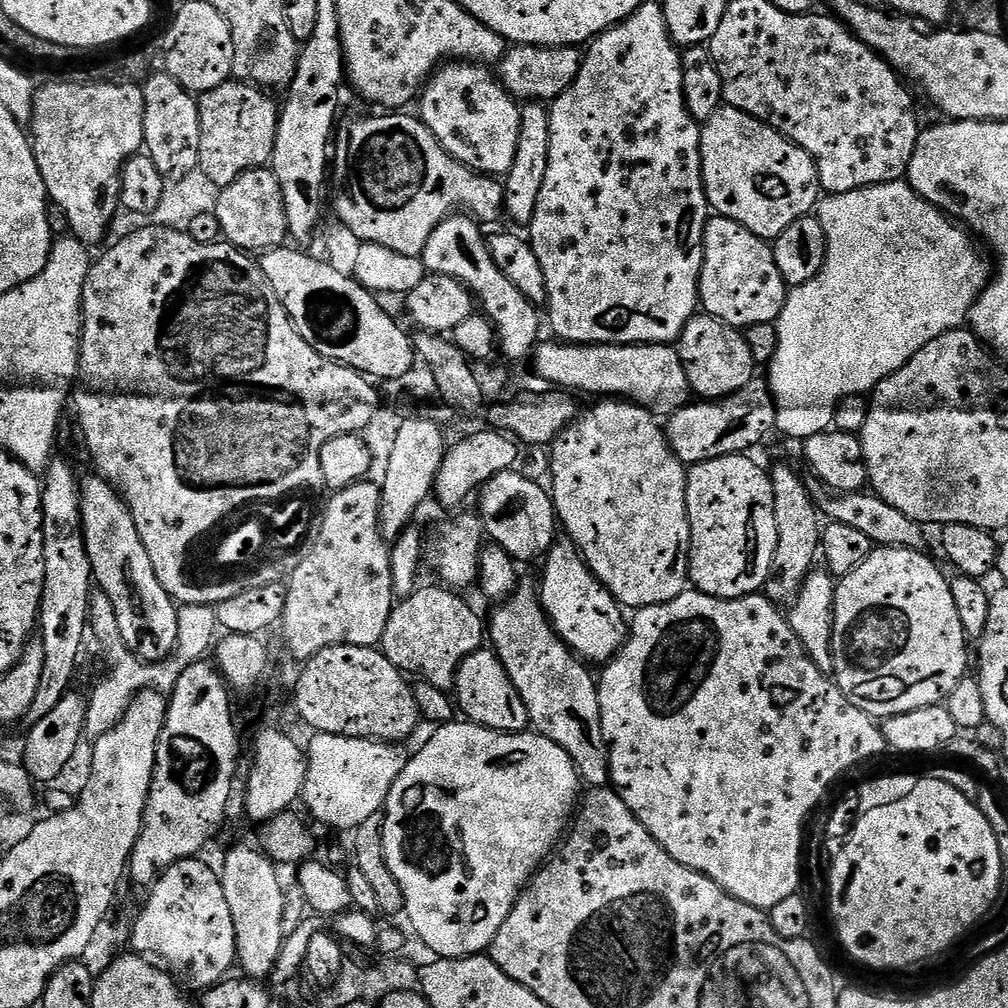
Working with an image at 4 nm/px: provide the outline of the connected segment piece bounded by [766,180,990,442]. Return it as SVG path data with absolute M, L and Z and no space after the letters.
M904 180L875 184L869 188L859 188L837 196L825 195L817 203L814 215L822 222L822 230L826 234L824 268L817 276L810 278L810 282L797 284L789 291L782 314L775 322L778 330L778 350L766 368L768 389L772 392L776 403L776 428L782 435L789 436L797 442L806 441L819 432L829 431L832 428L836 407L847 396L864 396L871 393L887 376L902 370L902 366L906 366L906 362L910 362L910 358L914 358L914 354L918 354L922 346L934 342L934 338L952 332L955 328L964 328L974 302L984 293L990 279L989 261L987 264L980 257L980 252L976 249L977 241L968 240L969 233L959 223L953 222L939 208L922 199Z

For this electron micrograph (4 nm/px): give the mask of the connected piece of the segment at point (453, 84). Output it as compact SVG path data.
M448 62L437 68L418 97L418 116L453 160L481 174L500 178L514 166L514 156L518 154L521 105L500 85L499 79L488 72L491 71L487 67L476 62Z

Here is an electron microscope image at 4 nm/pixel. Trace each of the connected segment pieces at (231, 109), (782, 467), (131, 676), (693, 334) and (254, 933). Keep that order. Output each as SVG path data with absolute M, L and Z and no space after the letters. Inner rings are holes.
M235 78L214 90L199 93L202 146L198 172L213 184L213 189L230 186L242 174L265 167L271 161L281 105L268 96L271 95L265 89Z
M776 464L770 468L774 490L774 522L778 526L778 546L774 550L774 562L770 562L770 574L762 589L777 606L791 605L802 590L808 575L818 564L822 516L808 492L805 477L800 477L788 464Z
M99 590L92 593L92 611L90 613L90 628L96 636L105 644L106 647L112 648L108 652L108 656L112 659L112 669L101 678L93 690L92 696L87 697L88 709L86 710L86 722L84 723L84 731L89 737L95 738L106 734L114 728L118 721L124 717L126 710L130 706L130 702L139 692L148 688L148 680L152 680L152 676L156 676L156 672L152 672L152 662L145 662L134 653L128 651L123 644L120 643L120 631L118 630L118 622L114 618L114 606L110 606L110 598L106 598L106 594Z
M697 314L686 322L678 341L678 351L693 393L705 400L732 396L742 390L742 386L757 379L758 366L754 362L754 354L750 354L750 346L746 346L743 331L710 315Z
M240 844L228 852L224 869L218 875L222 894L230 906L230 918L234 918L236 931L236 959L238 968L251 981L264 982L271 977L279 951L286 937L284 928L284 888L280 885L277 865L273 864L259 847Z

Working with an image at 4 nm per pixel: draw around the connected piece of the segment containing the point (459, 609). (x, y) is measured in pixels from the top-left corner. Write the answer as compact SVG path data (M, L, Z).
M423 586L417 587L416 590L404 599L401 599L399 603L395 605L390 614L390 622L386 622L386 634L380 639L379 647L382 649L383 654L386 658L390 658L390 662L394 662L394 666L399 672L405 674L411 674L420 676L419 678L423 683L429 684L430 686L438 686L438 690L443 692L451 693L456 687L456 672L462 666L462 662L470 654L481 651L486 644L486 624L480 621L480 616L463 600L461 593L459 591L453 590L447 586L439 586L440 588L423 588Z

